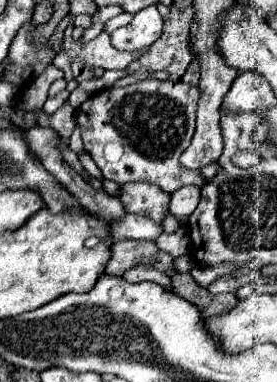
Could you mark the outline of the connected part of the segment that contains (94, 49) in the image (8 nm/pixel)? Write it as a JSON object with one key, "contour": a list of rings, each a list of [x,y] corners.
{"contour":[[[103,31],[97,39],[89,41],[83,49],[83,61],[91,67],[103,67],[103,69],[125,69],[129,63],[141,59],[151,47],[137,49],[137,51],[119,51],[111,45],[111,35]]]}

